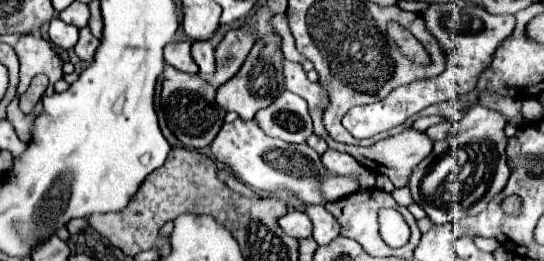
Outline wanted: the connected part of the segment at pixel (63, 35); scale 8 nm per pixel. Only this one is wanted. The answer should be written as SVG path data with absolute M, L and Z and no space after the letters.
M59 17L53 19L51 25L49 25L49 37L51 37L51 41L53 41L57 47L61 47L61 49L71 49L71 47L75 47L77 35L79 35L79 29L73 27L73 25L63 23Z

